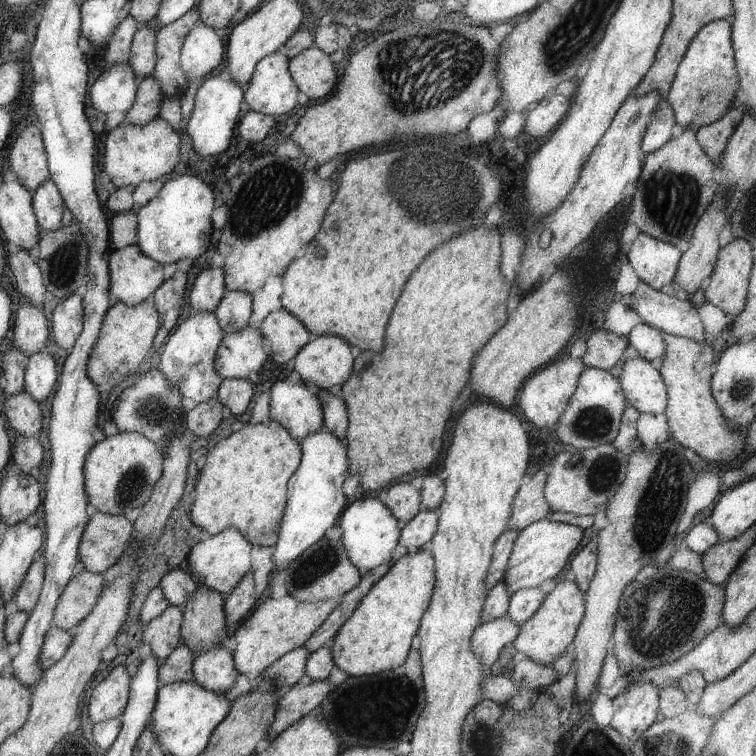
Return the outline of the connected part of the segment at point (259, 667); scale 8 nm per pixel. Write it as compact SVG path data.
M286 595L280 599L268 598L257 608L252 615L248 615L235 629L236 640L235 665L239 674L245 674L252 681L263 676L276 660L287 652L302 647L312 635L326 622L331 612L338 606L338 600L304 602L295 597Z

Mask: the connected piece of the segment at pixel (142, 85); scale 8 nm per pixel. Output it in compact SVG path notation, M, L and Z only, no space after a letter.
M152 76L140 78L138 95L122 123L143 125L159 116L159 108L166 98L159 82Z

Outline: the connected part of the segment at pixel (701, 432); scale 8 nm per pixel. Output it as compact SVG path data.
M665 333L664 342L666 343L666 352L661 358L660 372L666 381L668 388L667 410L664 412L669 424L669 431L678 444L685 449L690 448L694 452L710 462L729 461L738 457L744 452L743 446L746 444L746 433L742 429L731 428L731 422L723 415L719 404L716 402L713 392L711 391L711 383L716 374L716 362L714 362L714 352L710 346L702 346L698 341L688 339L686 337L677 337Z

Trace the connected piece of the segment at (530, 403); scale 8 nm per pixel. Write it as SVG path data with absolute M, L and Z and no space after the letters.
M571 355L558 357L548 368L540 369L532 375L520 388L520 400L516 404L520 406L522 414L528 418L529 422L540 428L553 430L567 410L571 396L575 394L578 386L579 376L586 370L586 365L582 359L575 359Z

